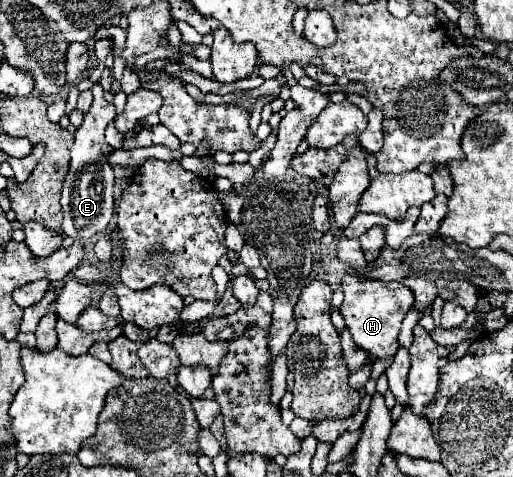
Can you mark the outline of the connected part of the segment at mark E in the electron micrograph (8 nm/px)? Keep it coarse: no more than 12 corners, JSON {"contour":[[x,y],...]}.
{"contour":[[103,89],[75,133],[61,189],[63,233],[89,241],[115,213]]}

